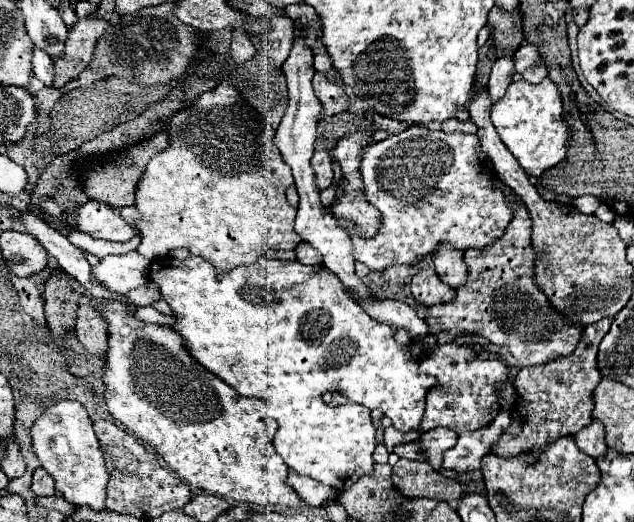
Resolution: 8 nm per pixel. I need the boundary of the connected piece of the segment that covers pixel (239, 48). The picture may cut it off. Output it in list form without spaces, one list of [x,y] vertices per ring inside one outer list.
[[[234,27],[234,39],[232,39],[232,61],[236,65],[242,65],[246,59],[252,59],[256,55],[254,51],[254,45],[250,41],[250,33],[246,29],[240,29],[240,27]]]

